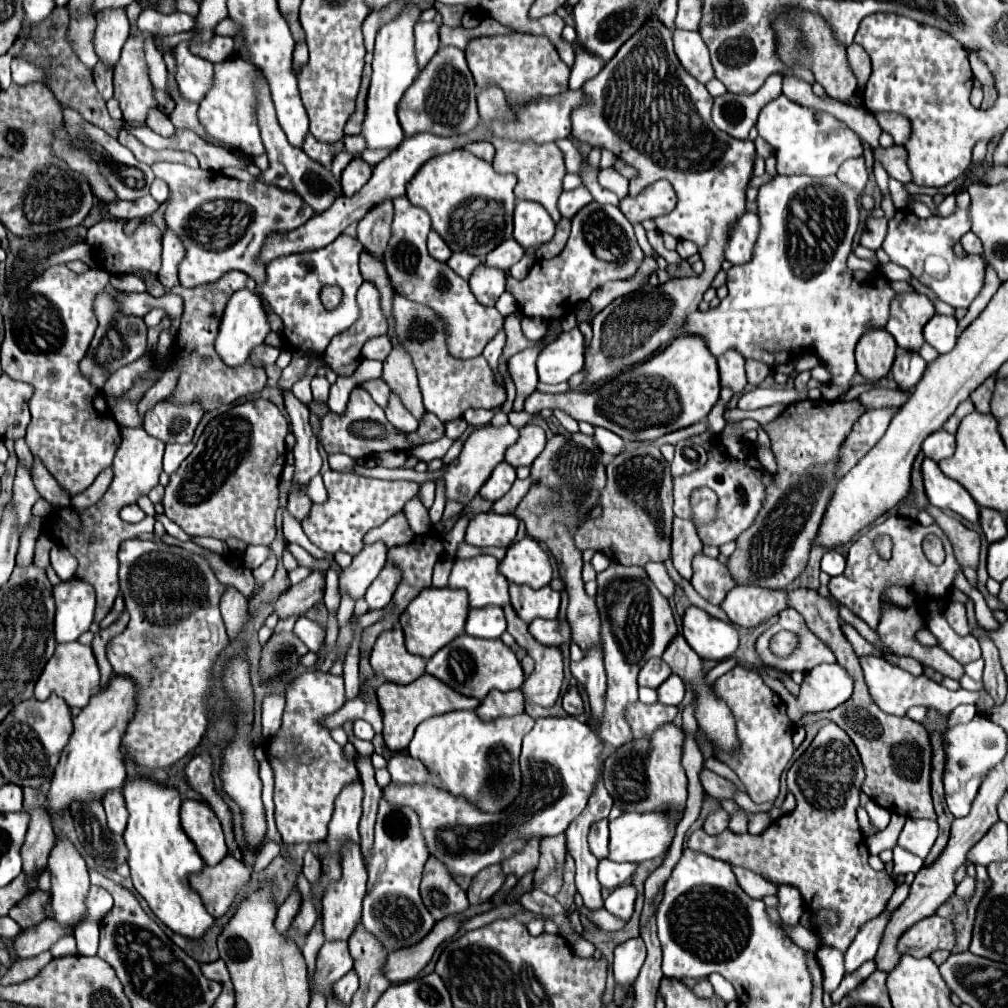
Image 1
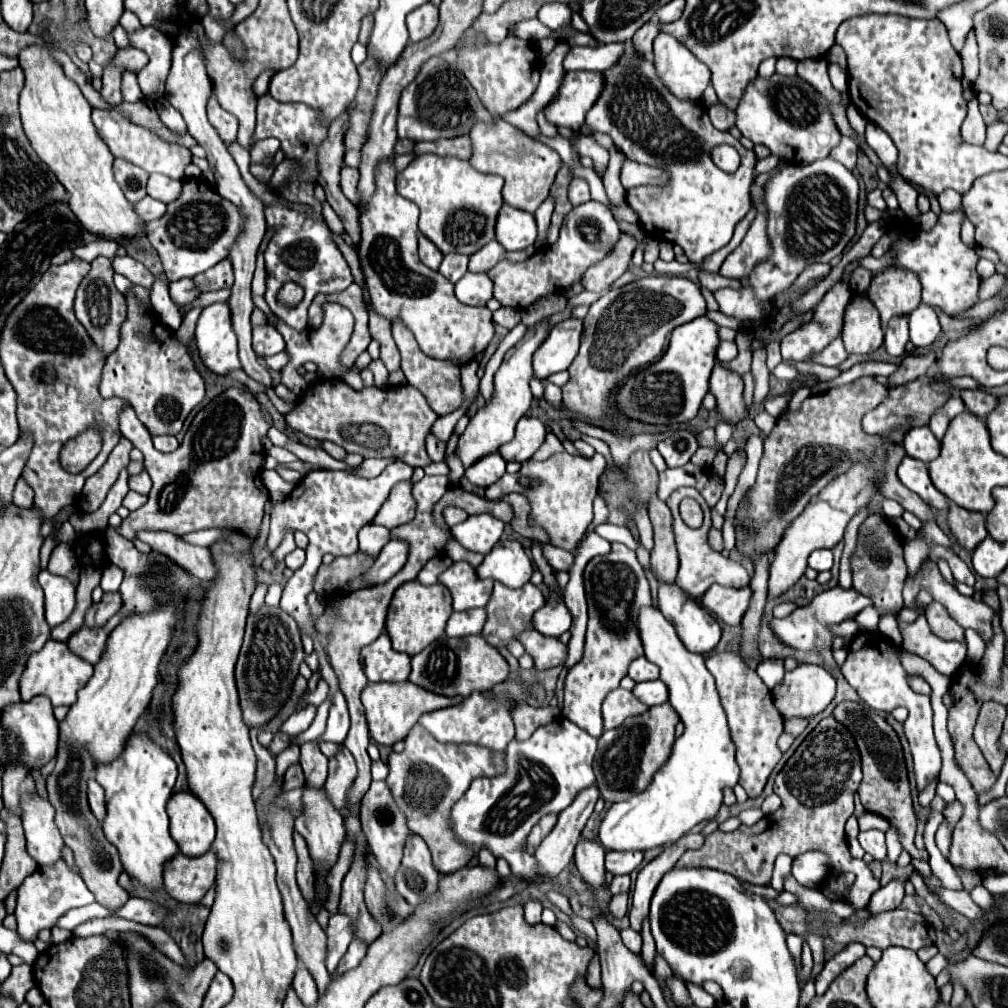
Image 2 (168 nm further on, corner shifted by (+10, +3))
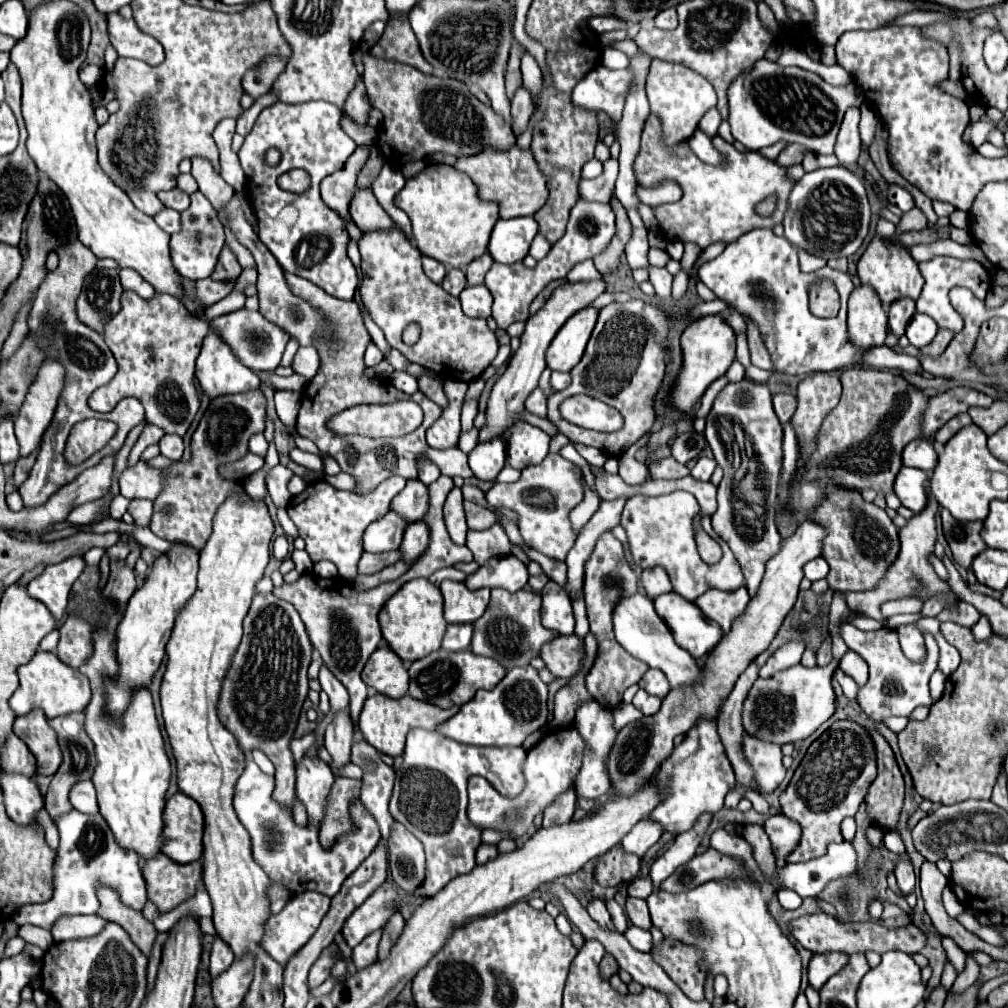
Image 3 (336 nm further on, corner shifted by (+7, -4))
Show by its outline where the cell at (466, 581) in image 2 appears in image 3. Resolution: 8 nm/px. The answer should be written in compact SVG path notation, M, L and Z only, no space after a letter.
M444 580L440 590L444 596L444 620L448 624L472 624L484 614L490 600L490 588L468 590L464 582Z

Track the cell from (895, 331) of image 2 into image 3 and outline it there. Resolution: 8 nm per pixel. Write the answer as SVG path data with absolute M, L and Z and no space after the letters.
M898 298L898 300L894 300L890 304L890 310L888 310L890 330L896 336L904 336L904 328L910 322L910 316L914 316L914 312L916 312L916 308L914 308L914 300L912 298Z

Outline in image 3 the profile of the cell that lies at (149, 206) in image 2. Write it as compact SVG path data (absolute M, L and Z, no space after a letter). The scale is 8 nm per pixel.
M166 208L160 216L156 216L154 220L156 220L156 224L158 224L164 232L168 232L168 234L178 232L178 230L180 230L180 224L182 224L180 212L174 212L174 210L168 210L168 208Z

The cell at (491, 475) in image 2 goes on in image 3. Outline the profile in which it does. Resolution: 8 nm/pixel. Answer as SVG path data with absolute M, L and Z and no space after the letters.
M494 436L488 442L478 442L468 454L470 468L480 480L496 480L498 472L504 468L506 442L502 436Z

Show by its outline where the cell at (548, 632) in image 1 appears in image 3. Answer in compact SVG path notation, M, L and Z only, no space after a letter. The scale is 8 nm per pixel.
M550 580L542 588L540 596L542 596L542 624L558 634L572 634L574 616L566 590Z

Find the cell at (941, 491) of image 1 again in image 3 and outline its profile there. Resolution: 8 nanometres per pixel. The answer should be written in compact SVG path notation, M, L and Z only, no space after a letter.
M900 468L894 480L894 494L900 498L902 506L910 508L912 512L920 512L926 506L926 478L926 472L918 468Z

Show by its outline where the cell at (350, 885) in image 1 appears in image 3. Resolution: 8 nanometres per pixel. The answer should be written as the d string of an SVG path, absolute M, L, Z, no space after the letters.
M302 756L302 760L296 764L296 796L304 802L308 818L316 824L320 824L324 818L326 796L332 782L332 770L324 760Z

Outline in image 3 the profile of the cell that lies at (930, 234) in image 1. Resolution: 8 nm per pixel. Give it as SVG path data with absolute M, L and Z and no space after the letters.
M936 256L936 258L928 260L928 262L922 262L922 264L920 264L920 272L922 272L926 284L924 284L924 288L922 288L920 298L916 300L916 310L928 314L930 318L936 320L936 324L938 324L940 328L948 328L948 330L952 330L952 332L960 332L962 326L964 326L964 320L962 320L962 316L952 308L952 304L950 304L950 300L948 300L950 288L954 288L954 286L964 286L964 288L972 290L972 294L974 294L976 298L984 300L986 294L988 294L988 290L990 290L990 282L992 282L990 272L988 272L982 264L970 262L970 260L956 260L956 258L948 258L948 256Z

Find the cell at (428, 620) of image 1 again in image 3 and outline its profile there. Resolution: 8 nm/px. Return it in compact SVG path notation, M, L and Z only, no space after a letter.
M426 578L410 580L382 606L378 620L384 640L406 664L420 660L440 648L442 636L446 632L446 620L442 616L442 594Z

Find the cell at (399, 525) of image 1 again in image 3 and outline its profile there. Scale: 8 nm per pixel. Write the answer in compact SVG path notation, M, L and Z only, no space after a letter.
M418 478L408 480L406 488L392 500L392 510L402 514L408 522L418 522L424 518L424 512L430 508L428 486Z

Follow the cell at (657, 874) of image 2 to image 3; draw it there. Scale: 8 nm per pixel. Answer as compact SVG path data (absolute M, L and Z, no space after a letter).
M702 814L698 818L698 822L694 824L694 828L678 834L676 840L672 842L672 846L654 860L654 864L650 866L650 878L654 880L654 888L658 888L660 882L666 880L680 864L686 864L688 860L692 860L696 856L696 850L706 834L710 820L712 820L710 814Z

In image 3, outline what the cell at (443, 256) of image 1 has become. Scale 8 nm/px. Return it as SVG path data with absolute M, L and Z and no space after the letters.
M424 256L424 258L422 258L422 266L424 266L424 274L426 274L432 282L440 284L440 282L444 280L444 276L446 276L446 266L444 266L444 264L440 264L440 262Z

